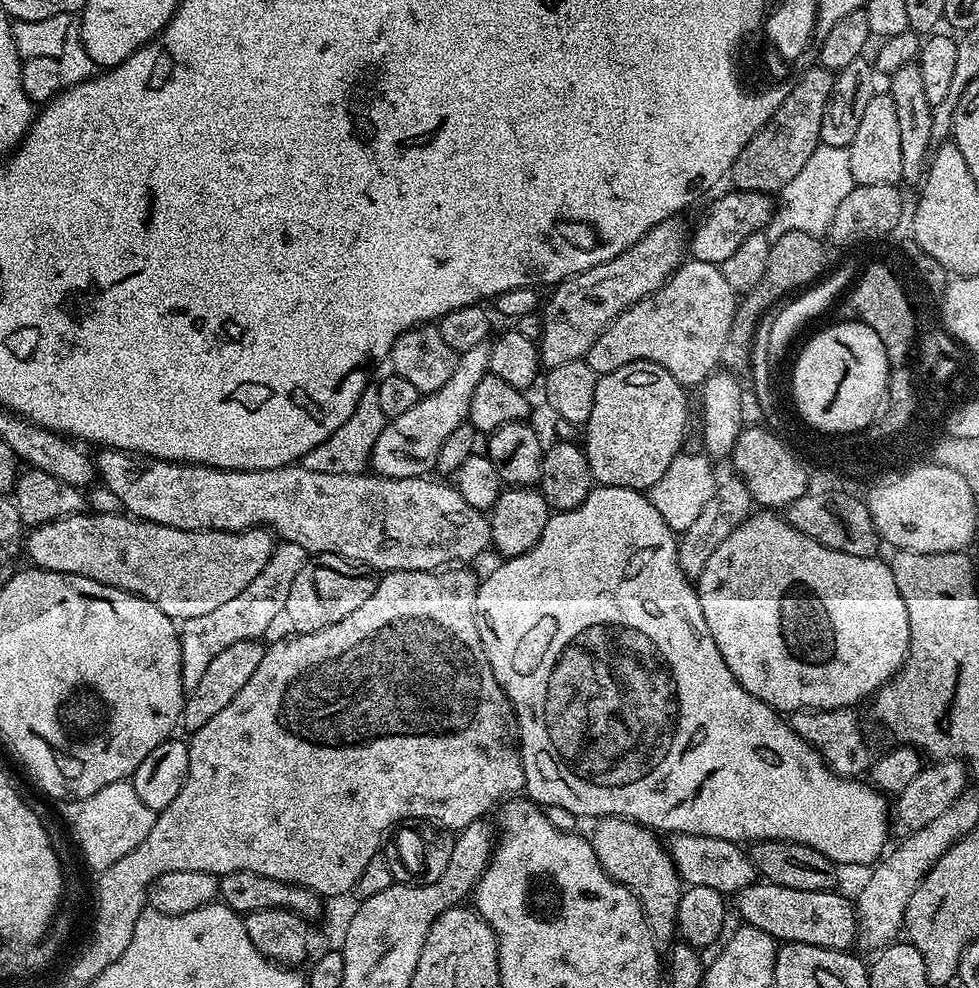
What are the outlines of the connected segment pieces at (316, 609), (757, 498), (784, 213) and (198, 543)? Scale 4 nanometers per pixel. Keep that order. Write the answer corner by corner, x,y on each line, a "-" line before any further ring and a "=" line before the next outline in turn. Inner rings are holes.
333,552
312,554
305,559
302,570
294,574
294,582
290,582
290,598
286,598
286,620
293,624
297,633
317,632
326,626
334,626
334,622
342,622
376,589
377,573
366,564
357,564
344,556
336,556
=
744,427
732,447
730,463
736,467
735,475
744,483
746,490
750,490
753,501
765,509
780,510
780,501
793,500
793,498
800,495
801,488
804,488
804,472
801,471
797,461
790,455
790,450
767,427
=
819,144
814,154
810,154
806,166
802,166
802,171
794,178
794,182
790,182
779,193
772,220
762,229
764,235
769,241
791,232
823,237
831,229
834,210
838,210
842,198
850,194
852,187
854,181
850,174
850,154
847,148
=
102,513
100,515
63,515
59,519
54,519
47,524
40,524
33,527
26,536
26,556
32,559
29,561
31,561
35,567
54,570
55,572
65,572
66,574
78,574
82,578
90,578
94,582
102,582
106,586
114,586
118,590
133,592
136,596
141,596
150,602
154,602
154,606
158,606
158,610
162,610
162,614
169,616
173,622
183,622
190,618
199,618
201,614
210,614
212,611
218,610
218,606
223,606
224,603
230,602
230,598
238,598
238,594
242,594
242,590
246,590
246,586
250,586
250,582
254,582
254,578
258,578
258,574
262,574
266,562
270,562
273,549
273,533
263,526
248,528
244,532
178,530
174,526
162,526
161,524
155,524
149,520
137,520
136,517
131,514
116,515
114,513

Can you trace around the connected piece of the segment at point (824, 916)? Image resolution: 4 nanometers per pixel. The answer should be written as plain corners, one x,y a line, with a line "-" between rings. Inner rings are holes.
757,882
735,893
736,912
744,924
770,934
778,942
809,944
835,952
851,949
858,940
856,905
840,890
790,890
767,882

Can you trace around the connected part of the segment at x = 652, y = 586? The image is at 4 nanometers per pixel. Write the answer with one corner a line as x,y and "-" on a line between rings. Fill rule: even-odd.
596,486
593,487
592,493
574,510
566,510
565,512
553,511
546,522
546,530
542,530
542,538
538,538
538,542
529,552
521,556
507,557
503,562
500,562
504,564
498,565
485,580
483,577
479,581
476,589
476,615
480,625
480,637
482,638
482,646
486,650
486,658
494,670
494,678
500,683
502,690
508,695
512,708
516,711
516,722
520,733
520,747
524,758
524,792
527,799
539,805
545,802
544,800
549,800
550,803
557,804
562,811
569,812
572,816
592,816
591,818
621,816
627,820
644,824
660,834
665,834
664,832
668,832
667,834
685,832
686,834
722,838
733,842
745,842
744,840
748,840
747,842
786,840
789,844
809,844
811,848
818,850
818,854
822,854
837,866
843,866
843,864
875,865
885,855
886,847
884,848
884,843
888,840
888,832
890,836
889,801
887,804
884,801
887,799
877,792
871,783
864,782
864,784
859,784
861,782
859,779
845,778
830,771
819,752
812,745
807,744
788,725
787,719
781,713
770,707
766,702
754,698
754,694
742,690
742,686
734,678
734,674
730,674
730,666
726,666
722,654
718,654
718,646
714,646
714,638
710,638
710,626
706,626
706,618
702,618
702,606
698,602
698,594
693,581
689,580
688,576
682,572
682,566
678,566
676,542
677,537
674,535
672,528
666,526
662,514
658,514
658,510
654,510
651,500
648,499
641,489
623,488
622,486

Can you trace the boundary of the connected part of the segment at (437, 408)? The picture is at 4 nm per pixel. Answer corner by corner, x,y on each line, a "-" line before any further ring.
485,342
459,353
454,374
450,374
450,382
442,385
437,392
421,395
417,403
410,406
410,410
385,423
382,434
378,434
378,442
374,442
370,461
371,471
375,475
397,480
415,476
427,477
435,469
442,442
446,442
448,435
467,421
474,389
484,376
489,375
491,349
491,343

